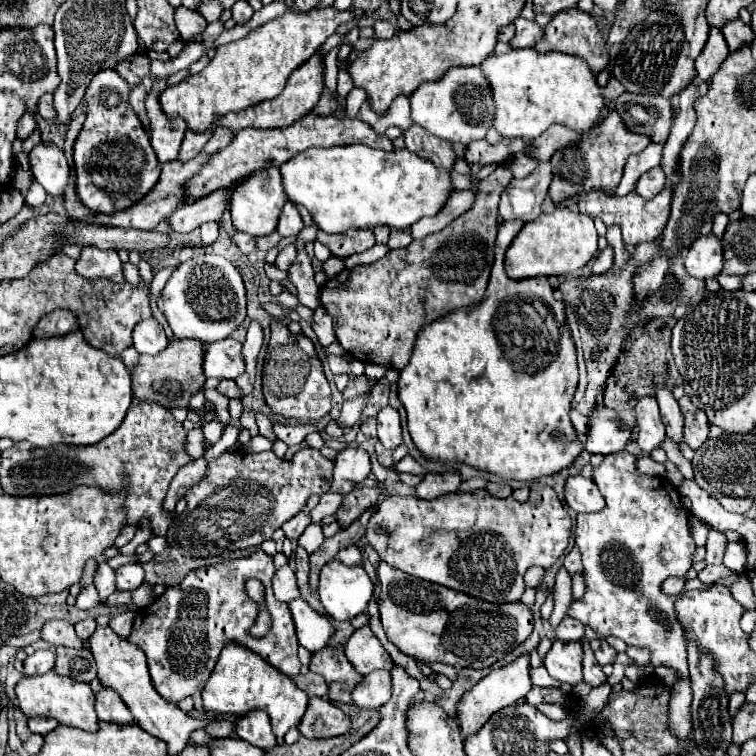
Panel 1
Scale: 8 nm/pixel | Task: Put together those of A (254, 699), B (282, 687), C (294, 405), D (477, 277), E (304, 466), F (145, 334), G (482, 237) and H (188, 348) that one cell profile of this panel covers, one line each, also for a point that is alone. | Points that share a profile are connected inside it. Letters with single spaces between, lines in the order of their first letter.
A B
C
D G
E
F
H

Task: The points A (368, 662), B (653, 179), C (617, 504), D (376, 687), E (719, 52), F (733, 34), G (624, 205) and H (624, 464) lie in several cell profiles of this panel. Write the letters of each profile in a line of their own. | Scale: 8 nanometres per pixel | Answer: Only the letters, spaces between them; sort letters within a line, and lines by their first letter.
A
B
C H
D
E
F
G

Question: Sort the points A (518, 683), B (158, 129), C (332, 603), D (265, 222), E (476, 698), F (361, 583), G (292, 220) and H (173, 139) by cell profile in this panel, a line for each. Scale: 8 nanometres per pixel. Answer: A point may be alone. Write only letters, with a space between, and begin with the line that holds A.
A E
B H
C F
D
G

